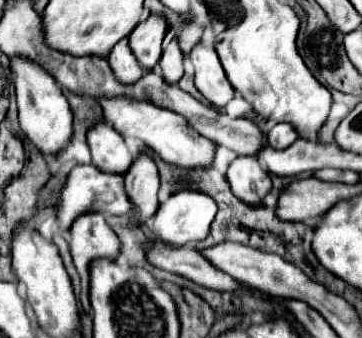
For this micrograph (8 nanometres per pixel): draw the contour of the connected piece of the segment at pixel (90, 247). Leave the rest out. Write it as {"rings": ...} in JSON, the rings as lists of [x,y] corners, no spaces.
{"rings":[[[87,213],[73,223],[69,245],[81,281],[79,301],[82,312],[89,313],[89,267],[95,259],[117,259],[121,255],[121,241],[103,215]]]}

